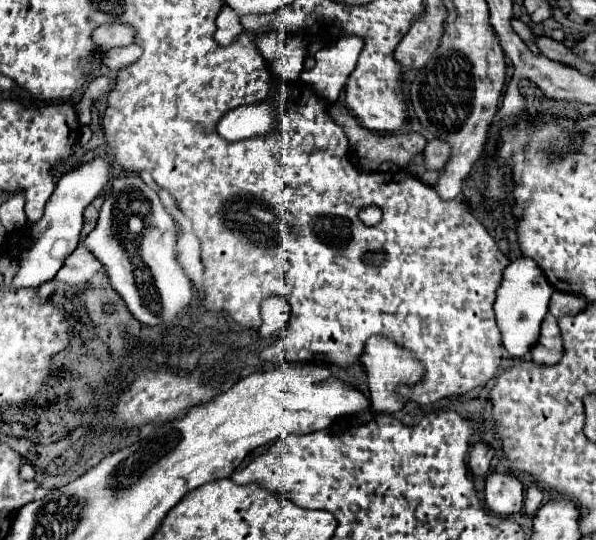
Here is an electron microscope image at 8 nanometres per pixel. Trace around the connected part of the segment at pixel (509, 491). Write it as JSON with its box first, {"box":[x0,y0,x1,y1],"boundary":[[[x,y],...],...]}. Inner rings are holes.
{"box":[485,473,524,513],"boundary":[[[491,473],[485,479],[485,504],[494,513],[518,513],[523,508],[524,497],[523,484],[512,474]]]}

